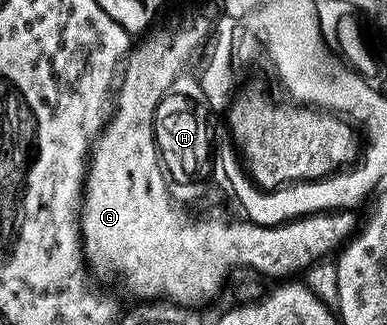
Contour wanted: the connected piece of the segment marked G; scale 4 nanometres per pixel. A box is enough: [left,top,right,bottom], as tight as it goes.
[80,16,360,308]

